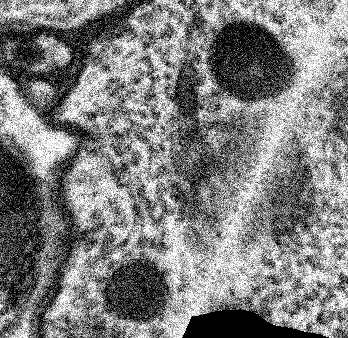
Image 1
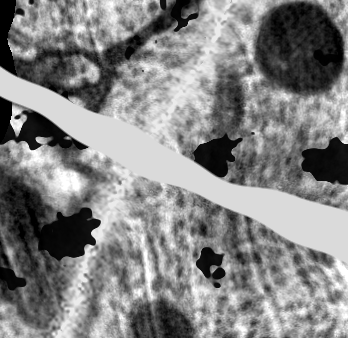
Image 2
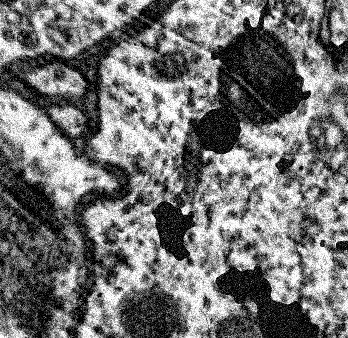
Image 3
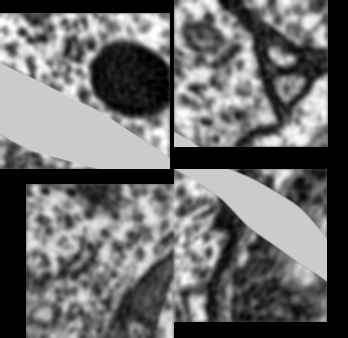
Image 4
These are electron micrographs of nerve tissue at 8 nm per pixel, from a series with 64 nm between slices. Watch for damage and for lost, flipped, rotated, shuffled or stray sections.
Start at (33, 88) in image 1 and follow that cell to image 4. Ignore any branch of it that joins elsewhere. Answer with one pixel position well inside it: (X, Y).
(286, 86)

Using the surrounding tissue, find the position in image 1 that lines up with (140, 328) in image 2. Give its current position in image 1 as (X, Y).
(112, 291)

